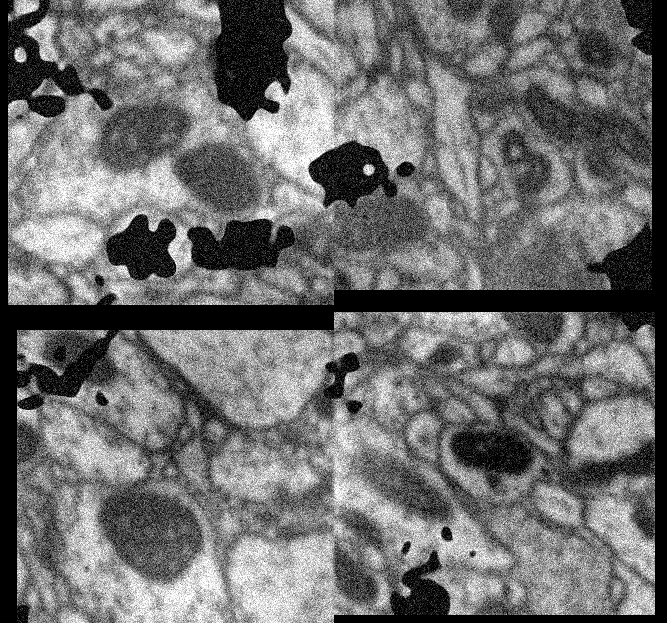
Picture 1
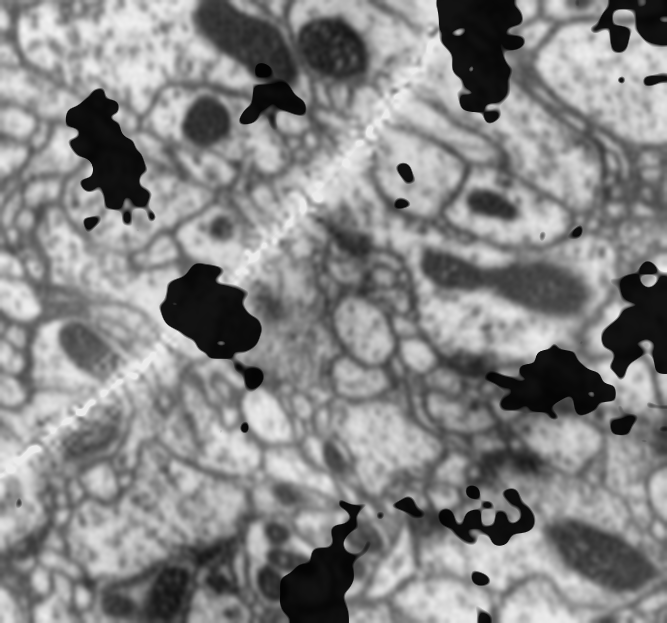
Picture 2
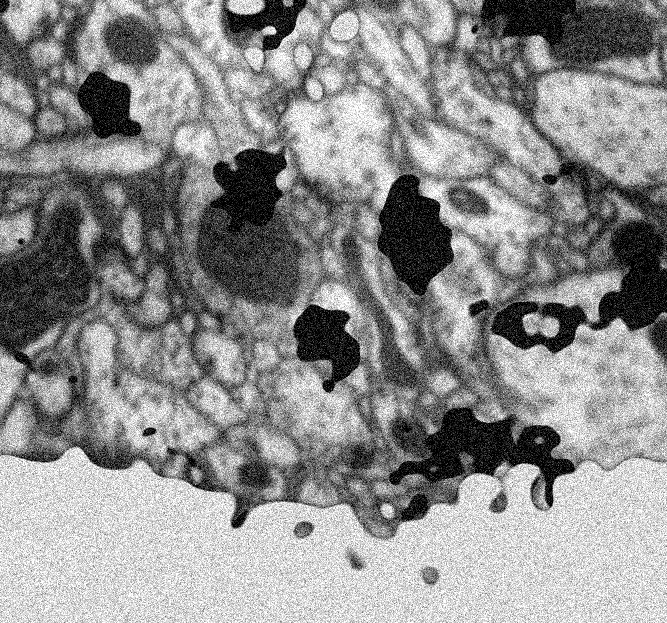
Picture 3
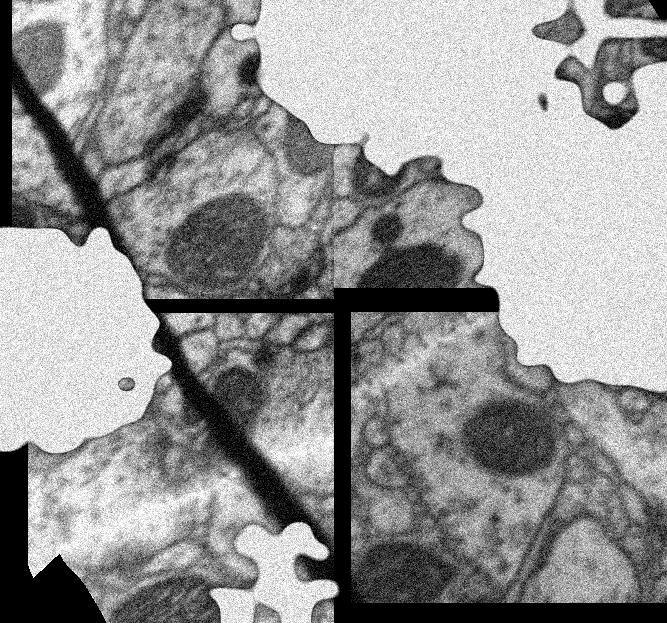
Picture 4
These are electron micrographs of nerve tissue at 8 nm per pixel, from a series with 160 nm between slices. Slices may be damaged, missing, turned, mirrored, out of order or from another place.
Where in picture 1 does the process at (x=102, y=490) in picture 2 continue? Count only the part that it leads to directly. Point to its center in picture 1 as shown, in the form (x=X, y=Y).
(x=339, y=65)

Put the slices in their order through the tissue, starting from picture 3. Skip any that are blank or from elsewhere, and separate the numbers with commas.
3, 2, 1, 4

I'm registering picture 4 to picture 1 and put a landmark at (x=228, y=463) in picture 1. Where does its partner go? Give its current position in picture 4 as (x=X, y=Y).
(x=630, y=445)

